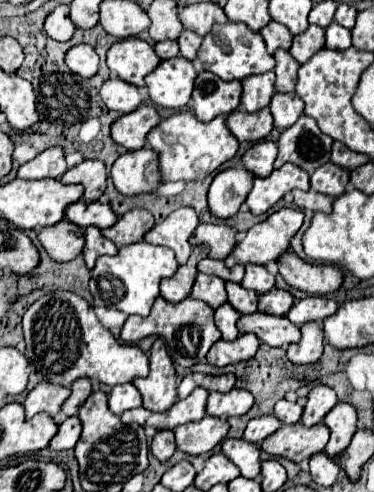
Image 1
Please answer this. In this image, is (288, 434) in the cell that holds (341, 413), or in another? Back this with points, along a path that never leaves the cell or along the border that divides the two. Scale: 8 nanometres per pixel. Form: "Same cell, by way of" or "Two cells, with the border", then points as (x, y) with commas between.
Two cells, with the border (323, 422), (325, 422), (325, 425), (330, 429), (330, 439), (327, 443), (327, 446), (325, 447), (325, 450)

